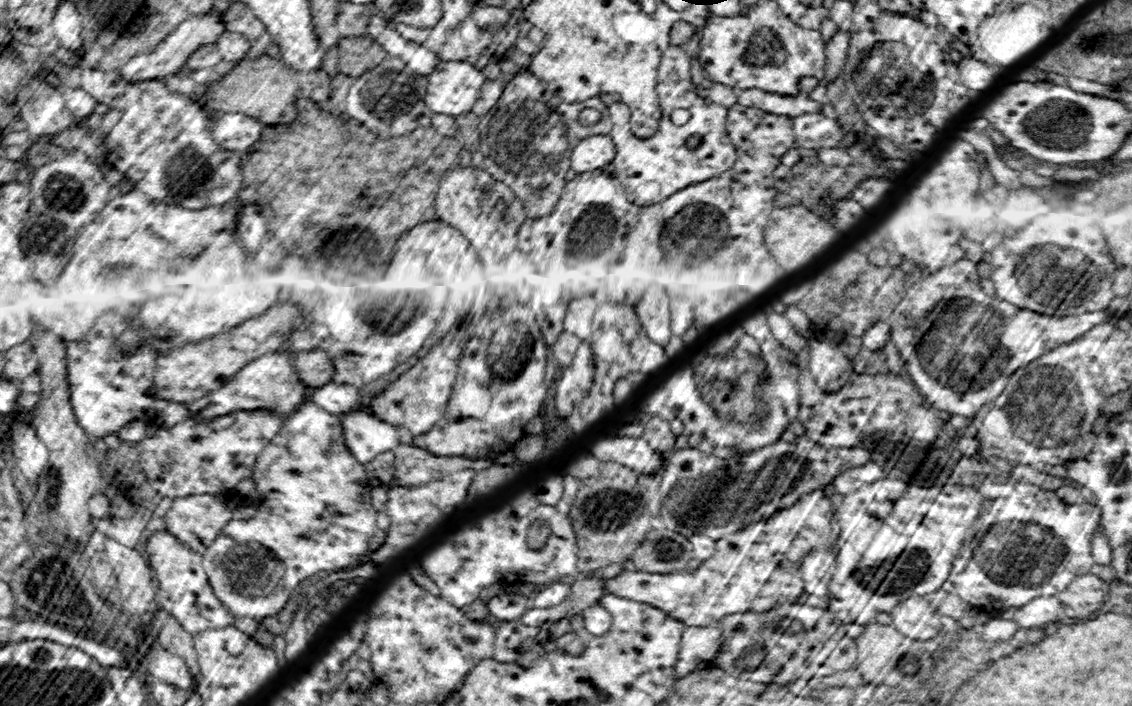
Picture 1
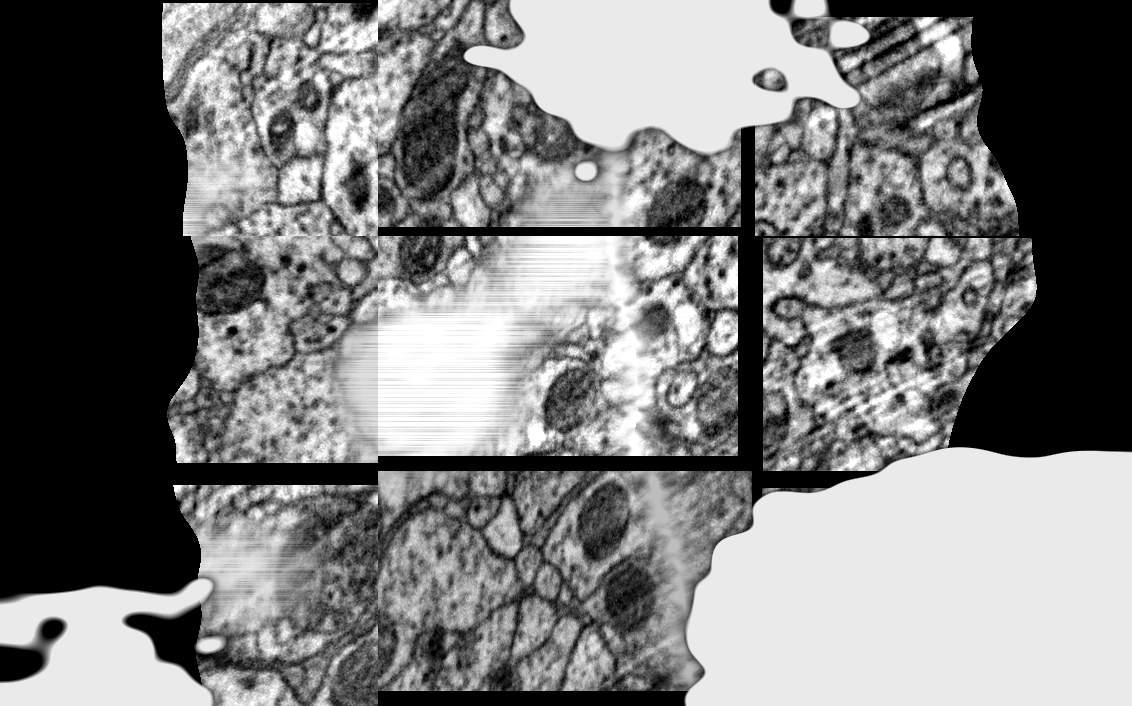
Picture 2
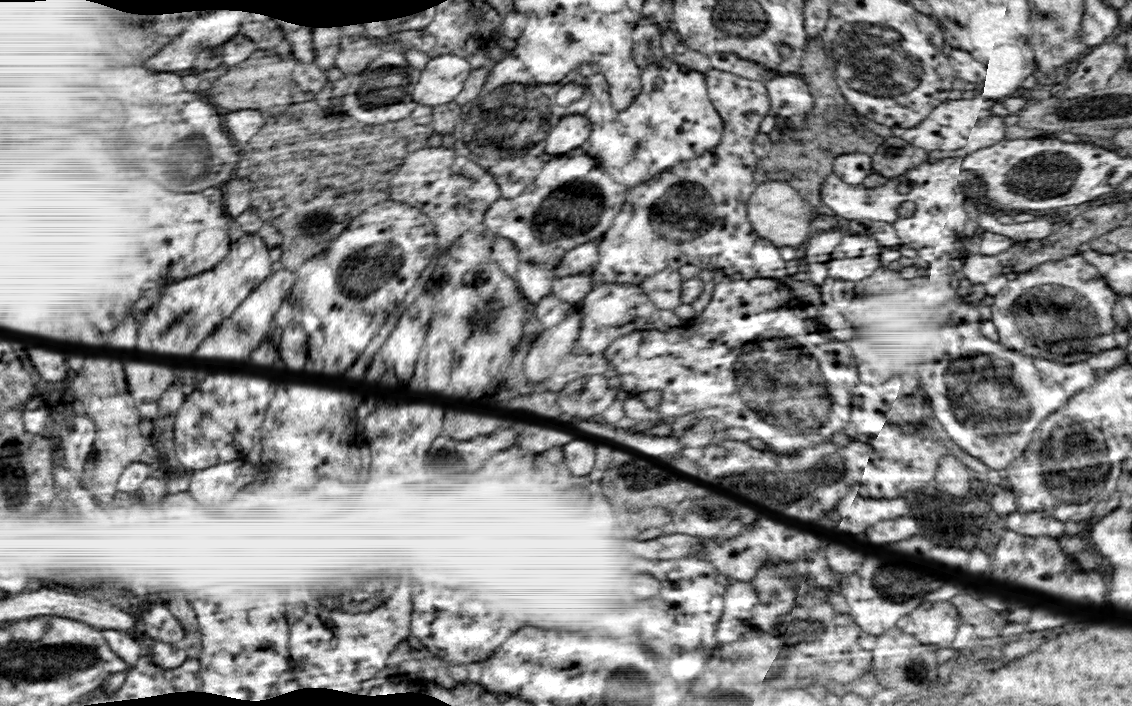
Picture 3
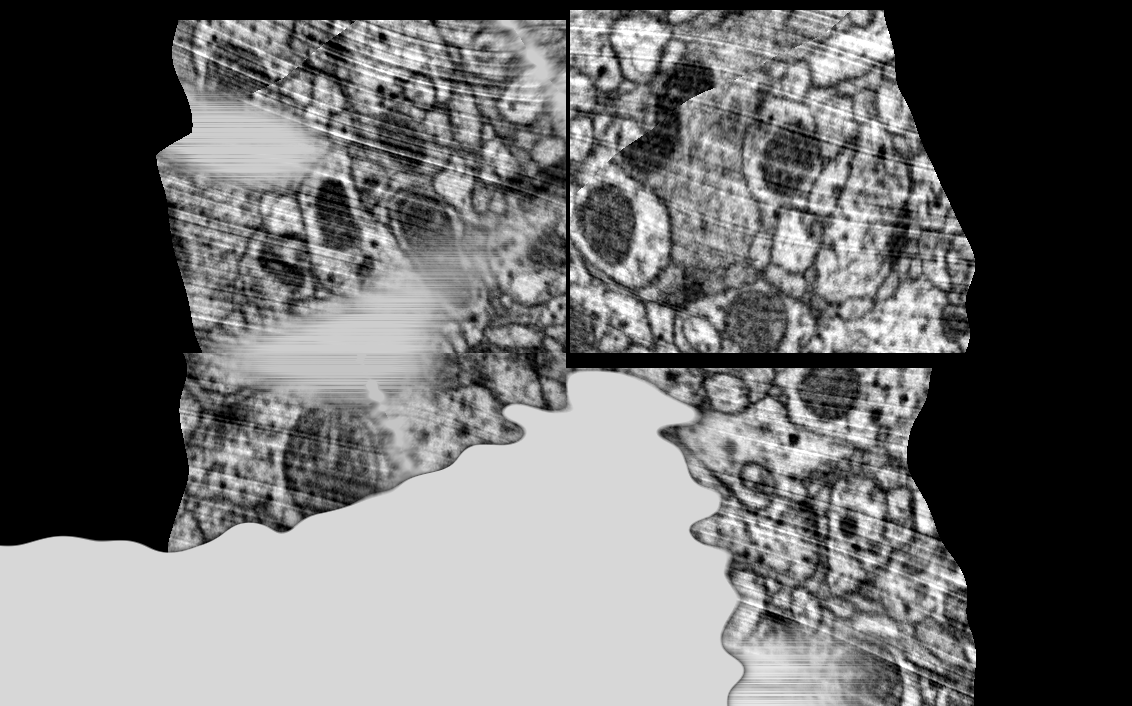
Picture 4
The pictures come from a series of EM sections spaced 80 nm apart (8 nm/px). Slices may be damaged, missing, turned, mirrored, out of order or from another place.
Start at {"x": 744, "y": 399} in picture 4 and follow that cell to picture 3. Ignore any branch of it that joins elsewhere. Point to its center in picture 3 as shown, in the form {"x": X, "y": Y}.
{"x": 568, "y": 134}

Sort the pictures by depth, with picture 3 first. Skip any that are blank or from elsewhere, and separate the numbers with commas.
3, 1, 2, 4

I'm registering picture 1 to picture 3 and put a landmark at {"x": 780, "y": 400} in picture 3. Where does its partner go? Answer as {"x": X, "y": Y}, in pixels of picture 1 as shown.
{"x": 731, "y": 406}

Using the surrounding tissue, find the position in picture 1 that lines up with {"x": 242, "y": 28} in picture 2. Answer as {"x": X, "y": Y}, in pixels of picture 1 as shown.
{"x": 871, "y": 698}

